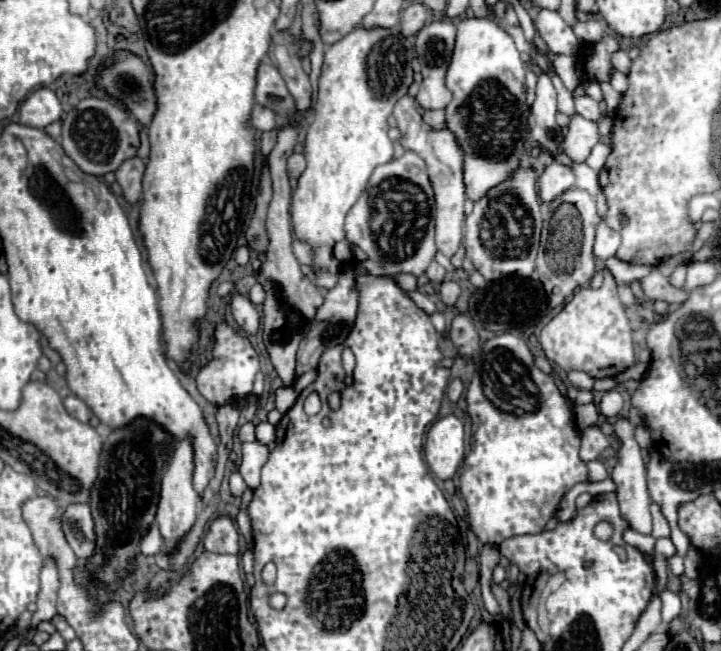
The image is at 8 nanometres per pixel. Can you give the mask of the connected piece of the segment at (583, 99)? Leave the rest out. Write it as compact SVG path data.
M580 96L580 98L574 98L574 104L576 104L576 112L588 120L600 120L600 106L594 98L590 96Z

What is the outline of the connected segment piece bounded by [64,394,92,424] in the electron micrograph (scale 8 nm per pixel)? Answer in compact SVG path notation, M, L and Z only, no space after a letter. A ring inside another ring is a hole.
M74 394L66 396L66 398L64 398L64 406L66 406L68 414L72 414L76 420L80 420L80 422L84 422L84 424L90 422L92 412L90 412L90 408L88 408L78 396L74 396Z

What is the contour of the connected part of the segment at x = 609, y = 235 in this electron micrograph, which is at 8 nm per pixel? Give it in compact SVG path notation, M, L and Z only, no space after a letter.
M600 222L598 230L596 230L596 242L594 242L594 254L600 260L608 260L612 256L616 256L616 250L620 246L620 234L612 228L608 228L606 222Z

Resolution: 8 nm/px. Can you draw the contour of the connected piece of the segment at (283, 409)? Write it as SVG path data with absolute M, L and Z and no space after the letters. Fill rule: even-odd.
M292 386L290 388L278 388L278 392L276 392L276 408L278 408L278 412L286 414L292 408L292 404L296 402L296 396L298 394L292 390Z

